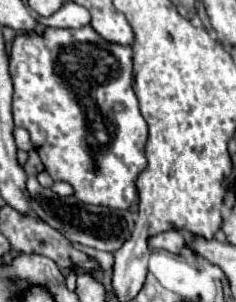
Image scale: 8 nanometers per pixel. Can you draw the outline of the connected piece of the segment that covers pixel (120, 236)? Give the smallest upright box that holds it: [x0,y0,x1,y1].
[25,149,133,253]

